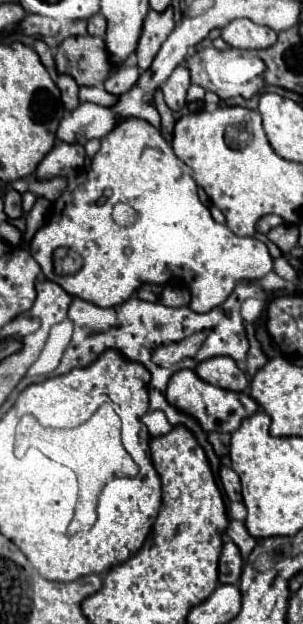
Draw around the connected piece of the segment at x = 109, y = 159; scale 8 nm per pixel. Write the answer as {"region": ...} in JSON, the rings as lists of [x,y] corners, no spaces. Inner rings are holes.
{"region":[[[125,118],[115,130],[111,130],[111,134],[107,134],[107,138],[101,140],[101,148],[93,156],[85,180],[71,192],[71,200],[65,204],[59,216],[37,230],[37,234],[29,242],[29,252],[39,262],[45,278],[63,286],[71,296],[83,298],[97,306],[123,304],[145,282],[167,284],[171,278],[183,278],[183,284],[191,292],[189,308],[195,312],[207,312],[223,304],[237,282],[261,280],[273,270],[273,260],[261,240],[235,236],[225,224],[217,224],[213,220],[209,208],[203,206],[199,200],[191,168],[173,154],[171,144],[163,140],[157,128],[139,118]],[[105,190],[111,190],[111,194],[103,204],[99,204],[99,198]],[[117,202],[127,202],[139,212],[137,224],[133,224],[131,228],[123,228],[113,222],[111,210]],[[61,246],[71,248],[83,256],[83,268],[77,274],[57,276],[53,272],[53,252]]]}

